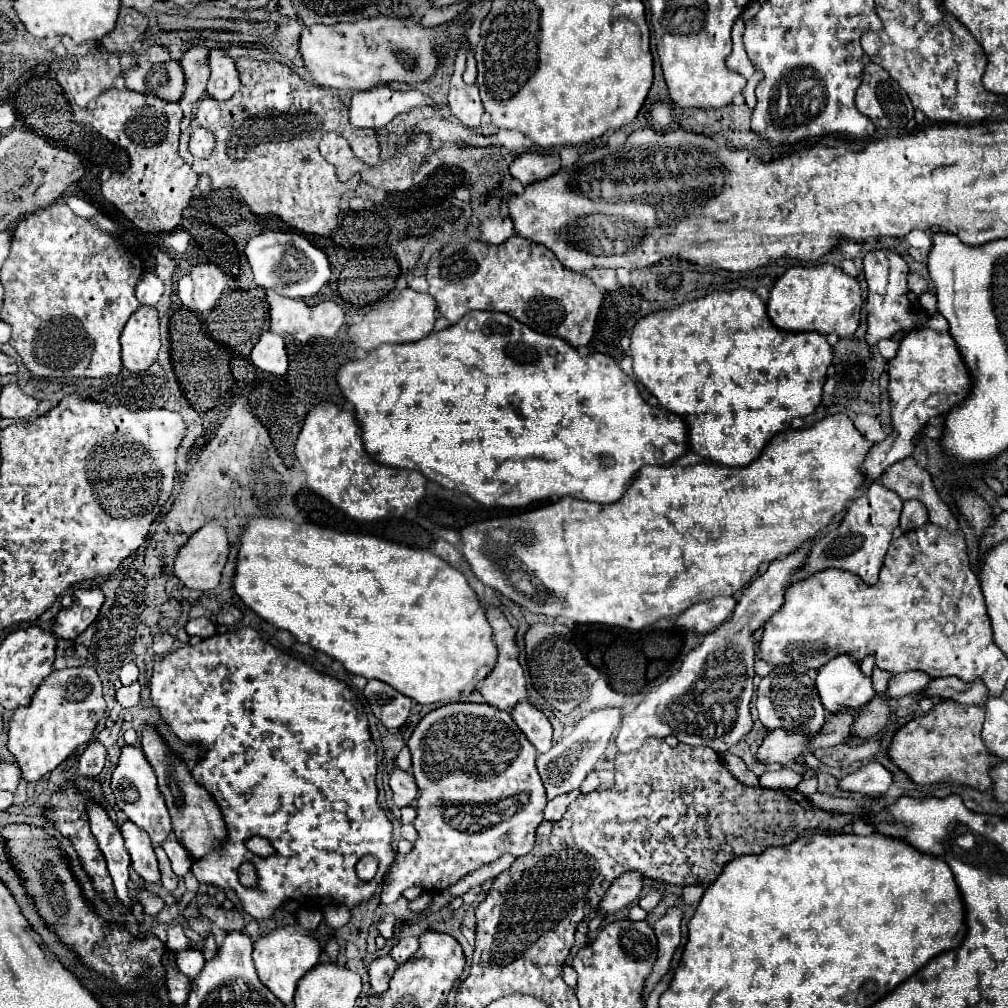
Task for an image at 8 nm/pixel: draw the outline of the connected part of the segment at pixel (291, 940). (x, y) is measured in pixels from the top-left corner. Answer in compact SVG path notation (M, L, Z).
M301 909L297 911L297 925L287 925L279 927L273 933L261 937L255 941L255 951L253 951L253 961L257 975L261 983L285 1005L293 1003L293 993L297 987L297 981L319 961L321 947L317 941L311 937L311 931L321 923L321 911L317 909Z

